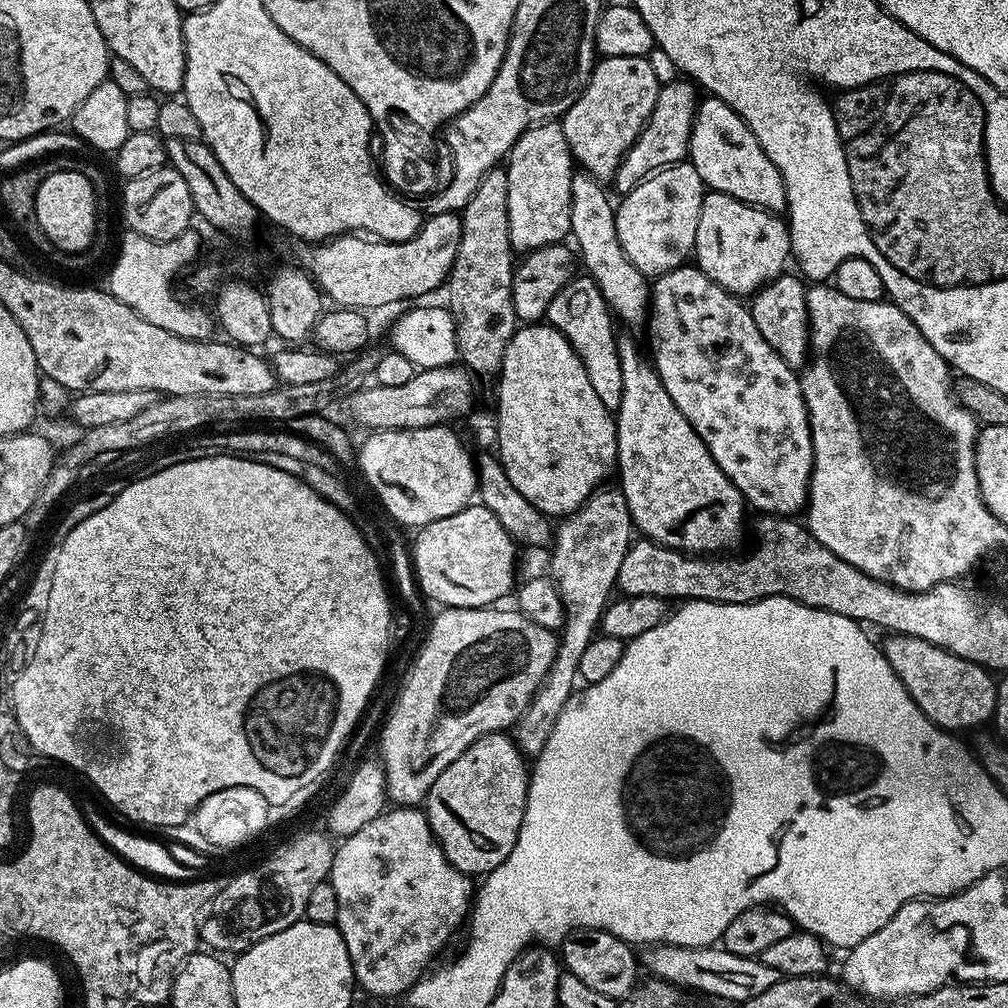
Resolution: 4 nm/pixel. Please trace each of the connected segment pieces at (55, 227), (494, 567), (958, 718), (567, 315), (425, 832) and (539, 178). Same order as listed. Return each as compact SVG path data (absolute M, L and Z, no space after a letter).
M62 169L50 174L40 183L36 195L38 225L45 231L57 253L85 252L91 247L98 221L96 197L98 192L80 171Z
M469 503L450 518L425 524L415 536L416 545L410 548L412 567L419 590L429 601L437 600L446 608L486 608L513 591L518 545L484 504Z
M888 634L883 637L882 651L890 662L894 674L906 686L910 698L933 722L945 732L961 734L967 728L976 728L979 724L988 724L992 719L996 701L997 681L989 669L958 658L922 638Z
M587 274L573 275L572 281L562 286L558 294L554 294L546 320L564 335L566 342L570 342L574 354L582 358L582 366L586 366L586 375L590 377L590 386L594 386L602 406L606 406L614 414L622 402L622 366L618 363L616 345L618 334L612 326L613 313L602 298L596 281Z
M416 806L389 807L381 816L374 818L374 822L366 822L366 826L362 826L362 830L343 837L336 844L330 882L334 886L334 894L338 894L338 918L335 925L342 934L342 942L346 942L346 950L350 954L355 983L359 987L361 984L372 996L403 997L407 994L416 985L416 981L425 975L426 969L433 963L431 960L451 942L452 935L459 928L461 931L462 925L470 915L470 905L474 899L473 881L465 873L459 872L446 858L442 846L436 841L436 835L430 830L427 815Z
M545 122L526 129L506 157L506 171L510 242L513 249L523 254L542 246L561 243L572 230L570 182L574 161L559 123Z

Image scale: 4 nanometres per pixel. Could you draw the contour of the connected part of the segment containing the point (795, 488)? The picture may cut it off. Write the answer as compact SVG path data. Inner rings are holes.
M695 266L675 268L651 281L650 311L646 317L647 328L648 344L652 347L652 352L650 351L652 366L658 374L658 378L662 378L662 386L666 386L666 394L670 394L670 398L674 398L674 406L678 406L678 410L682 410L682 414L686 414L686 422L690 422L690 426L694 426L694 430L702 438L702 442L706 442L714 462L718 462L718 466L724 471L726 478L730 478L730 482L734 482L734 486L743 494L745 501L751 507L753 504L757 508L755 511L760 514L795 517L797 514L803 513L808 502L808 483L812 480L812 431L808 421L806 402L802 398L800 378L797 369L782 362L782 358L778 358L774 346L770 346L770 342L766 342L766 338L762 338L758 326L754 326L754 318L749 305L741 297L733 296L722 286L718 286L702 269Z

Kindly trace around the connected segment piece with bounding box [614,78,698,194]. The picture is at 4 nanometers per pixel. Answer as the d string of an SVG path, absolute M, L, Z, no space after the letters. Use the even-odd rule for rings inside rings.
M677 78L669 84L660 85L653 112L644 123L644 128L634 143L628 148L627 154L622 158L616 171L614 185L616 184L620 194L634 190L640 181L652 175L653 172L659 172L662 168L670 168L687 157L698 103L696 92L698 93L697 85L684 78Z

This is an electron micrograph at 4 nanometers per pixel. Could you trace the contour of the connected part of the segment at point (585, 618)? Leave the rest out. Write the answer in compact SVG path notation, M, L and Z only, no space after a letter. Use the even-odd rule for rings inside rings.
M604 486L593 492L588 497L588 501L577 512L572 512L569 516L565 516L559 521L558 527L554 532L554 539L550 549L550 555L552 555L550 579L556 585L558 594L564 603L564 626L558 632L556 653L550 670L544 675L544 680L538 686L530 706L526 706L526 710L514 725L516 744L525 757L528 758L539 756L540 751L546 746L546 742L566 706L566 702L574 695L572 683L577 683L580 674L578 662L582 658L582 650L586 650L586 646L590 646L590 642L597 635L600 615L604 613L605 608L610 603L610 597L613 595L611 592L614 592L616 588L618 570L622 570L622 558L628 553L628 546L634 540L632 515L626 506L624 493L620 491L619 487L608 487Z

